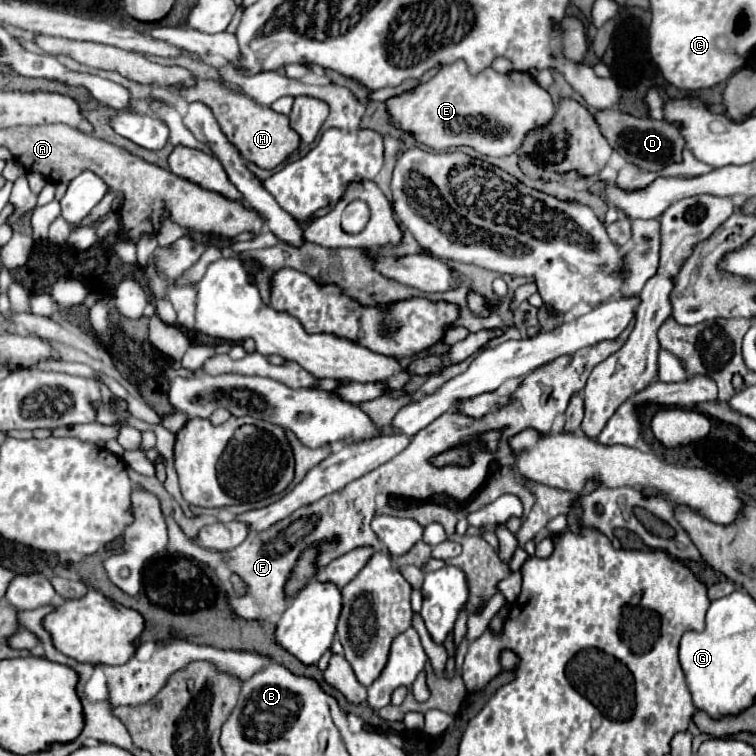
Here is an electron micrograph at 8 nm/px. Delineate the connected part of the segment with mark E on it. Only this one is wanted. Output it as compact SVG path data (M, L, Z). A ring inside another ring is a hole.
M464 61L442 67L428 83L420 85L412 93L404 93L404 95L388 99L386 105L388 105L388 111L394 123L400 129L410 131L412 135L416 135L420 143L436 151L446 151L448 147L468 145L468 147L474 147L482 155L494 155L494 157L504 157L504 155L514 153L518 149L518 143L522 143L522 135L526 135L526 131L548 123L554 115L552 97L528 73L512 71L512 73L502 75L502 73L496 73L492 67L488 67L486 71L474 77L468 71Z

